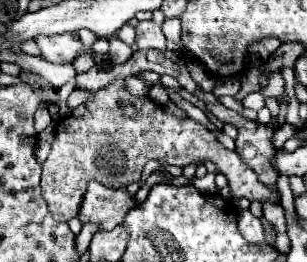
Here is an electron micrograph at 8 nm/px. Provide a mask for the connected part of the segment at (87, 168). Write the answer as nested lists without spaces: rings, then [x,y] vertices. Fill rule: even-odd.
[[[122,80],[98,90],[94,100],[86,102],[86,108],[88,112],[80,118],[62,118],[58,122],[50,156],[42,164],[42,196],[52,218],[58,222],[68,222],[78,216],[78,206],[82,204],[88,182],[96,180],[110,188],[124,188],[140,180],[146,160],[160,160],[176,166],[212,160],[218,166],[218,172],[228,178],[234,198],[280,204],[278,190],[262,186],[254,170],[250,170],[250,166],[246,166],[236,152],[226,150],[204,124],[192,118],[172,118],[160,104],[150,102],[150,98],[132,96],[122,90]],[[124,102],[134,106],[134,116],[124,114]]]

